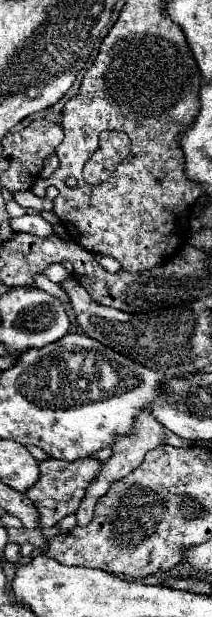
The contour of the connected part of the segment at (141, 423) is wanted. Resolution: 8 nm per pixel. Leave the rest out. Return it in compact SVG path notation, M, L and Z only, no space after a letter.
M148 409L140 411L140 413L136 415L136 419L134 419L134 431L128 433L128 435L116 435L116 437L114 437L114 443L112 443L112 457L102 463L100 473L96 475L96 479L94 479L94 481L90 483L90 487L86 489L86 495L84 495L84 499L82 499L82 503L80 503L78 511L76 511L78 525L82 527L82 525L90 523L92 511L94 511L94 505L96 505L96 499L100 499L116 479L126 477L130 471L134 471L134 469L142 463L144 455L146 455L150 449L154 449L154 447L158 447L158 445L162 445L162 443L172 445L172 447L188 447L188 445L190 445L190 441L184 441L184 439L180 439L178 435L174 435L172 431L168 431L166 427L162 427L162 425L156 421L156 417L154 417Z

